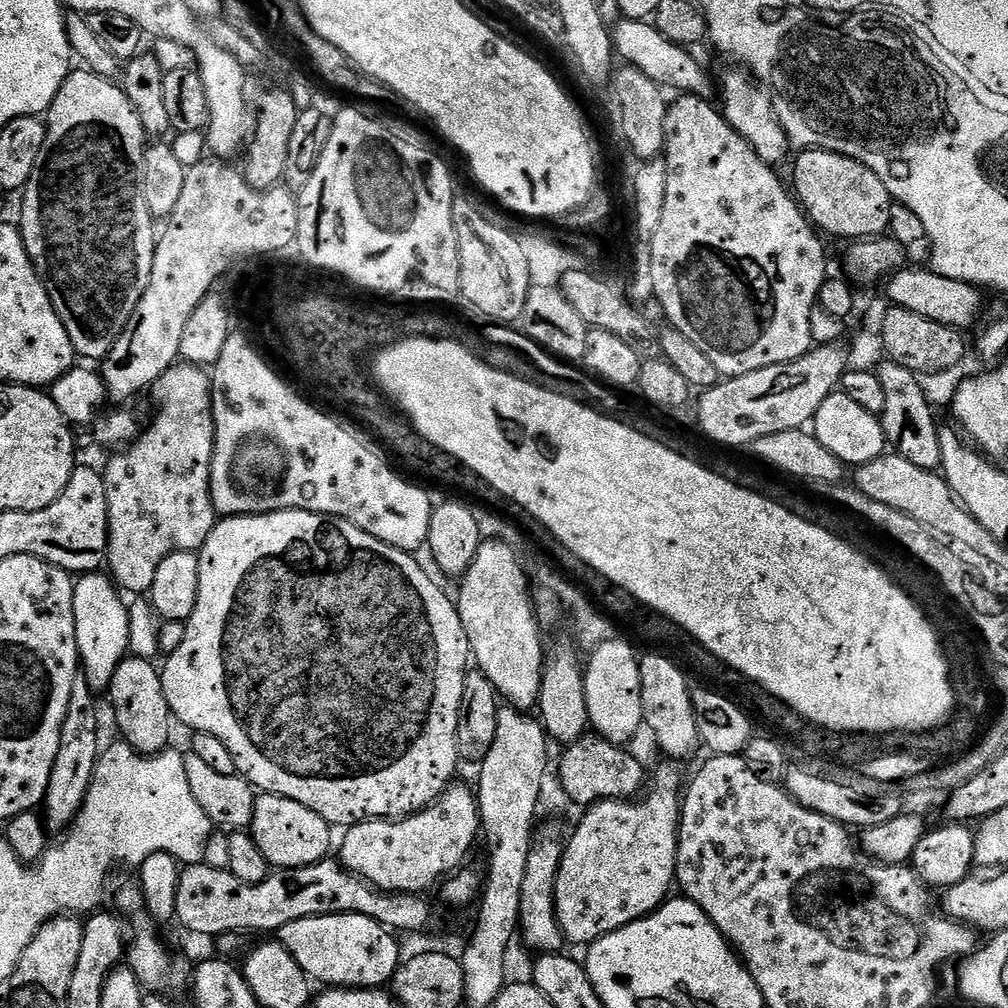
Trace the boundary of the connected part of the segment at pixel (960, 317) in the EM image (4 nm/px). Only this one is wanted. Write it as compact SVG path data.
M905 266L886 281L888 287L887 299L895 307L914 310L914 314L922 314L922 318L930 318L932 322L942 322L957 330L972 328L980 311L984 308L981 289L974 284L967 284L954 278L946 278L924 266Z

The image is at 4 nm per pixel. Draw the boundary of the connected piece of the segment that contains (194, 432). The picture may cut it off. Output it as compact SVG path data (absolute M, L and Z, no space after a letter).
M177 362L167 368L150 389L156 399L156 417L105 468L108 511L108 554L106 568L113 581L125 593L151 593L154 573L162 566L162 558L175 552L199 553L218 522L212 501L210 470L214 458L214 418L212 417L212 378L201 365Z

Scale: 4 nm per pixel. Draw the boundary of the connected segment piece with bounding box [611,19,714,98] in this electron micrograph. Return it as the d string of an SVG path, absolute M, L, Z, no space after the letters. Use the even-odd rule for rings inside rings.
M621 19L611 29L612 47L615 55L624 59L625 65L642 70L646 78L650 78L656 84L665 89L677 88L680 94L691 94L693 96L711 97L714 80L708 77L708 72L691 56L689 49L683 44L670 42L670 38L663 36L657 29L655 23L648 20L626 20Z

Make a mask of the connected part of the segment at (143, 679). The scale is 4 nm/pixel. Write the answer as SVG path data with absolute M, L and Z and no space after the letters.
M134 655L125 658L114 670L111 694L112 708L116 711L116 724L124 735L121 736L123 743L129 744L135 752L143 752L145 755L155 755L169 747L168 735L172 732L174 717L166 702L161 669L153 661Z

